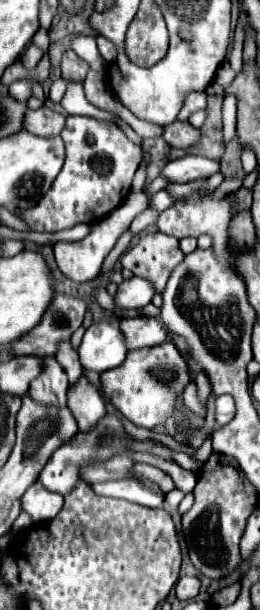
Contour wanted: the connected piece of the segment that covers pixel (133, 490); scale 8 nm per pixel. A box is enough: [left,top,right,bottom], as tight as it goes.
[92,480,162,508]

